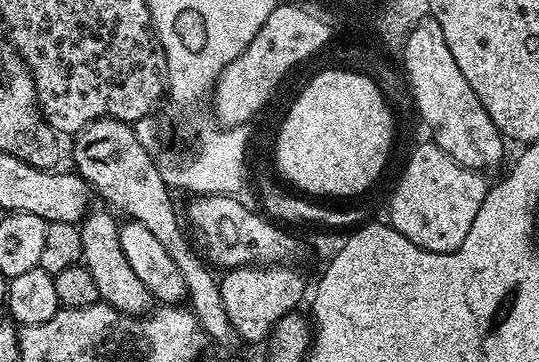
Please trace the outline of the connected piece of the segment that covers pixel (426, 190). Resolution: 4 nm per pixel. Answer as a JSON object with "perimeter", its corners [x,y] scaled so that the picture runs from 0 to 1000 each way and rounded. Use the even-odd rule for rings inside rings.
{"perimeter":[[[788,395],[788,434],[792,450],[777,456],[781,445],[774,445],[774,431],[764,420],[757,425],[751,470],[722,555],[718,610],[750,655],[763,660],[770,682],[835,699],[866,660],[866,638],[874,638],[874,616],[881,616],[881,594],[889,594],[889,572],[896,572],[904,530],[902,481],[844,450],[829,417],[801,395]]]}

